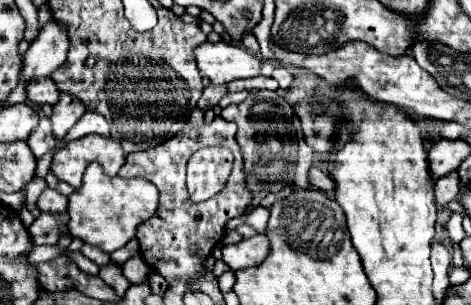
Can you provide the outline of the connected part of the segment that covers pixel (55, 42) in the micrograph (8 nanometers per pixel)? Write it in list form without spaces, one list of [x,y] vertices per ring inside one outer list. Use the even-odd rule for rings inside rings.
[[[50,21],[40,35],[34,39],[30,49],[24,53],[24,81],[30,83],[32,77],[50,77],[60,65],[64,65],[68,53],[68,35],[64,27]]]

